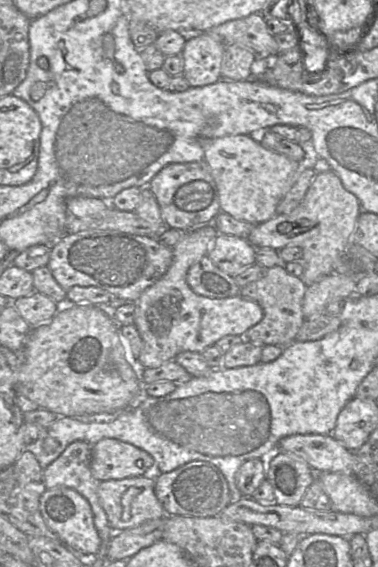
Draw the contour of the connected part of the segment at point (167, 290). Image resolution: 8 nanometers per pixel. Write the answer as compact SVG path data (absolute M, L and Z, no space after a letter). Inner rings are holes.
M213 224L185 232L182 239L172 248L173 259L166 273L148 287L135 302L134 325L143 340L143 349L138 360L145 368L158 368L164 363L174 360L181 352L202 353L225 336L244 336L247 330L262 320L261 306L251 299L241 295L209 298L196 294L189 287L186 280L189 268L208 254L217 234L219 233Z

